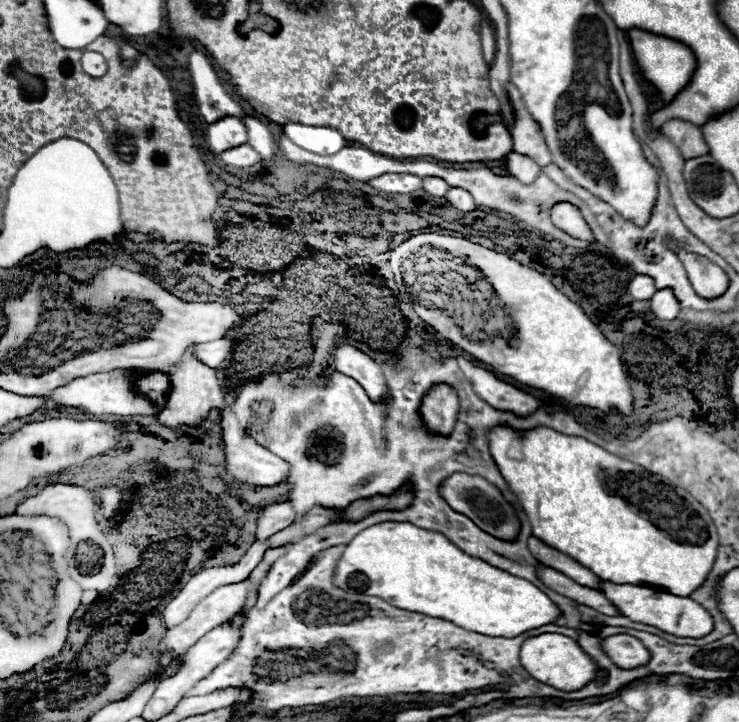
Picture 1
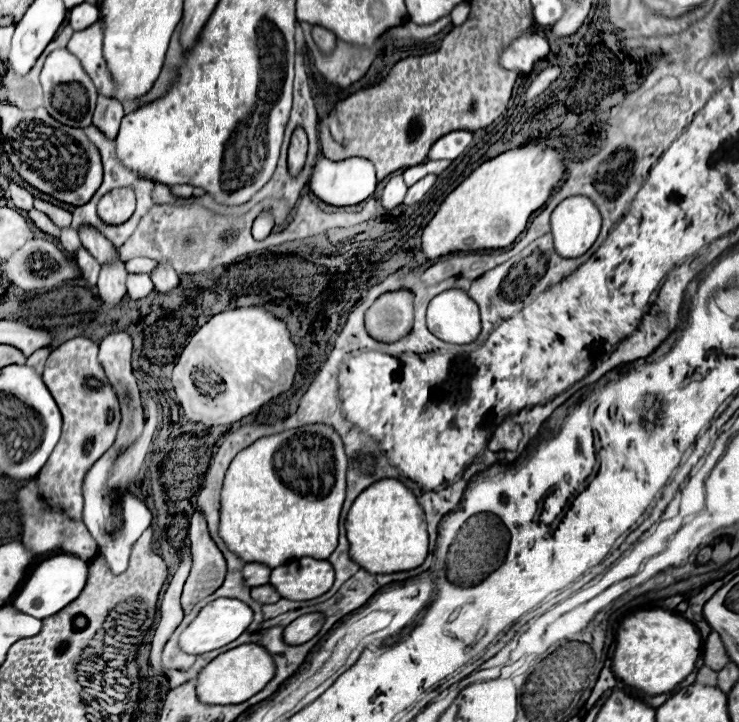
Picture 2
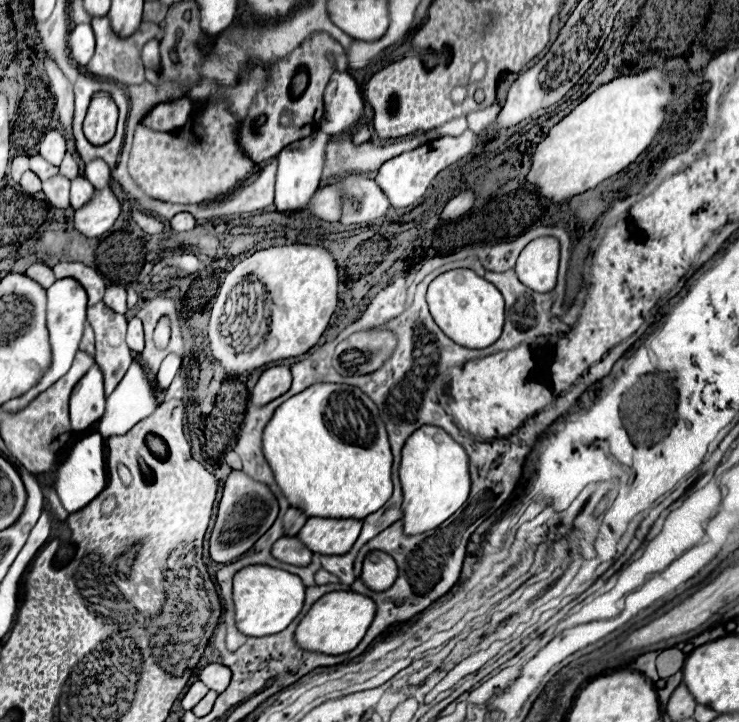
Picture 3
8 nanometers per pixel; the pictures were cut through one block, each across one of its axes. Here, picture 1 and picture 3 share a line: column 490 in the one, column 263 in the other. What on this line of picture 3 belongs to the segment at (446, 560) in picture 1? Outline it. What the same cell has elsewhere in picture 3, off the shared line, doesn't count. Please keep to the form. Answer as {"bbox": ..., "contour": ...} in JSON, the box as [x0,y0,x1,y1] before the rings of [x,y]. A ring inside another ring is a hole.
{"bbox":[234,566,304,636],"contour":[[[248,566],[234,576],[236,628],[244,636],[270,636],[282,632],[302,610],[304,584],[298,576],[272,566]]]}

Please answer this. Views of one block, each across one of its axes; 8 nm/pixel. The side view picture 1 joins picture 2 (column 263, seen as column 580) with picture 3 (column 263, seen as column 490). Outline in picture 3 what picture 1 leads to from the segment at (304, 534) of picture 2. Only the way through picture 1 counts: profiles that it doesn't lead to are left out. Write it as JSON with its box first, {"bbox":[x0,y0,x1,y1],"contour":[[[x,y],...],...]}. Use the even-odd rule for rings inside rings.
{"bbox":[262,384,392,520],"contour":[[[314,384],[280,404],[264,428],[262,452],[274,472],[274,480],[292,508],[306,512],[306,518],[354,518],[362,520],[384,506],[392,496],[392,452],[384,422],[374,402],[348,384]]]}

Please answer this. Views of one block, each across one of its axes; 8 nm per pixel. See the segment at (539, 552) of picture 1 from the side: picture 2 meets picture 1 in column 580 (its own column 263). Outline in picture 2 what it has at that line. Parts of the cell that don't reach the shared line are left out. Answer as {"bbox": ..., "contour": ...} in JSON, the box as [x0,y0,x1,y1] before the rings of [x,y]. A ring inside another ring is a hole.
{"bbox":[242,564,270,588],"contour":[[[246,564],[242,574],[244,574],[244,584],[248,588],[256,588],[260,584],[268,584],[268,578],[270,578],[270,568],[264,566],[264,564]]]}

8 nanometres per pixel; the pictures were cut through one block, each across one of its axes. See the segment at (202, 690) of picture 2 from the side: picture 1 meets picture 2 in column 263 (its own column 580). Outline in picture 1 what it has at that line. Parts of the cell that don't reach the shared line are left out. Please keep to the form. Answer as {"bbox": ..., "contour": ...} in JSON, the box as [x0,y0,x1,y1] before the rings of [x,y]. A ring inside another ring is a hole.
{"bbox":[520,634,598,692],"contour":[[[540,634],[528,638],[520,650],[520,662],[532,678],[544,684],[552,684],[552,688],[560,688],[564,692],[584,688],[584,684],[590,684],[598,672],[596,662],[578,646],[578,642],[562,634]]]}

